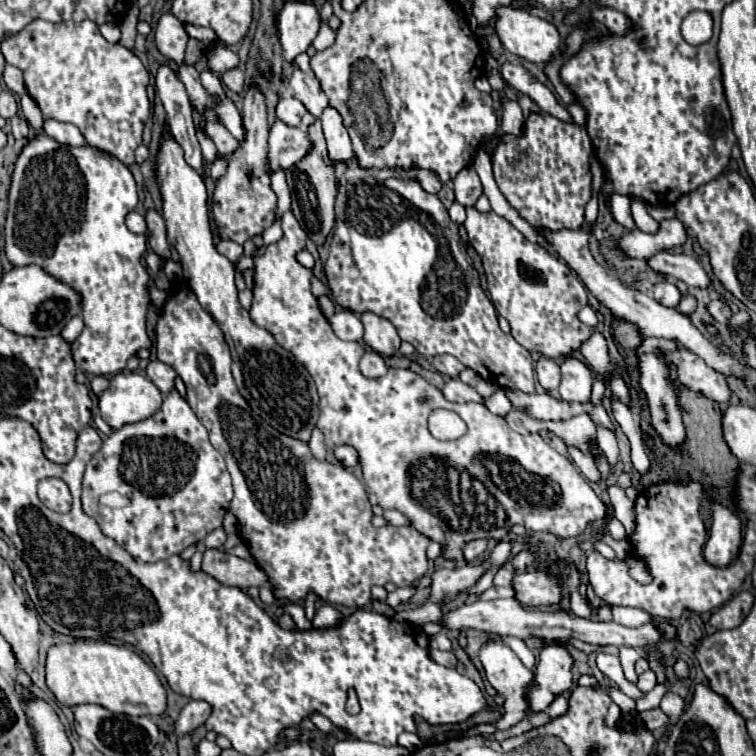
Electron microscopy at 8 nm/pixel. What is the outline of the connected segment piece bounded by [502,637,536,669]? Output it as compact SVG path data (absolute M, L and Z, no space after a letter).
M502 637L502 641L520 657L520 661L522 661L528 669L534 669L534 663L536 663L534 653L532 653L532 649L530 649L522 639L518 639L518 637Z

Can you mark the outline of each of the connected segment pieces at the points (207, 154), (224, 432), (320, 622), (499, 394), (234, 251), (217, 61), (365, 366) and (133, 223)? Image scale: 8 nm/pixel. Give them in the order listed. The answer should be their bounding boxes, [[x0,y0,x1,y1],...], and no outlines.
[[194,113,218,163],[156,287,428,609],[312,603,344,627],[484,391,512,415],[216,241,242,263],[206,43,238,75],[360,351,388,379],[126,211,146,233]]

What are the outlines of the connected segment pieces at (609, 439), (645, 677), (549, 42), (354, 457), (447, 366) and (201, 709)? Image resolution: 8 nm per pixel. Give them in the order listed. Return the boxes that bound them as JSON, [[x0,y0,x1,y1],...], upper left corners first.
[[596,425,618,467],[638,671,656,693],[494,5,562,63],[334,445,358,467],[432,355,464,377],[174,701,212,737]]

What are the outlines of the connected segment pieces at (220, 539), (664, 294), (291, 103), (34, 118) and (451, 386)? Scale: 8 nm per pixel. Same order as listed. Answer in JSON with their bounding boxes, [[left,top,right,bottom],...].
[[204,527,226,549],[654,281,680,307],[276,97,306,127],[20,95,44,131],[442,379,484,403]]

